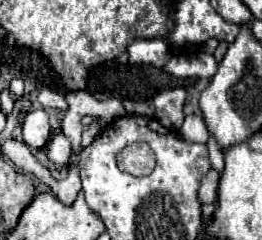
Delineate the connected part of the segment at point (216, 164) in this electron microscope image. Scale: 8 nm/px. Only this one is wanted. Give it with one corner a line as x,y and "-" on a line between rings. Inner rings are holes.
213,137
208,140
207,147
209,147
209,157
211,157
211,167
215,171
223,171
223,167
225,167
225,163
223,163
223,151
219,149
219,145
217,145
217,141

